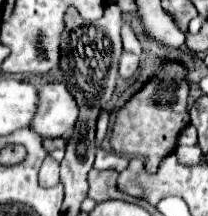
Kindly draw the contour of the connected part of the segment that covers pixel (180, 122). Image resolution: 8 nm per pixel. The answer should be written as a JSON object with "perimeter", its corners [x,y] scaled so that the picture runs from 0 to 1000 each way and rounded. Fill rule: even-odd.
{"perimeter":[[[779,287],[769,315],[779,324],[692,398],[692,417],[673,417],[625,472],[606,472],[606,491],[567,509],[529,630],[529,676],[548,685],[548,704],[692,722],[712,796],[750,796],[769,741],[846,694],[846,639],[913,565],[894,519],[894,315],[846,287]]]}

